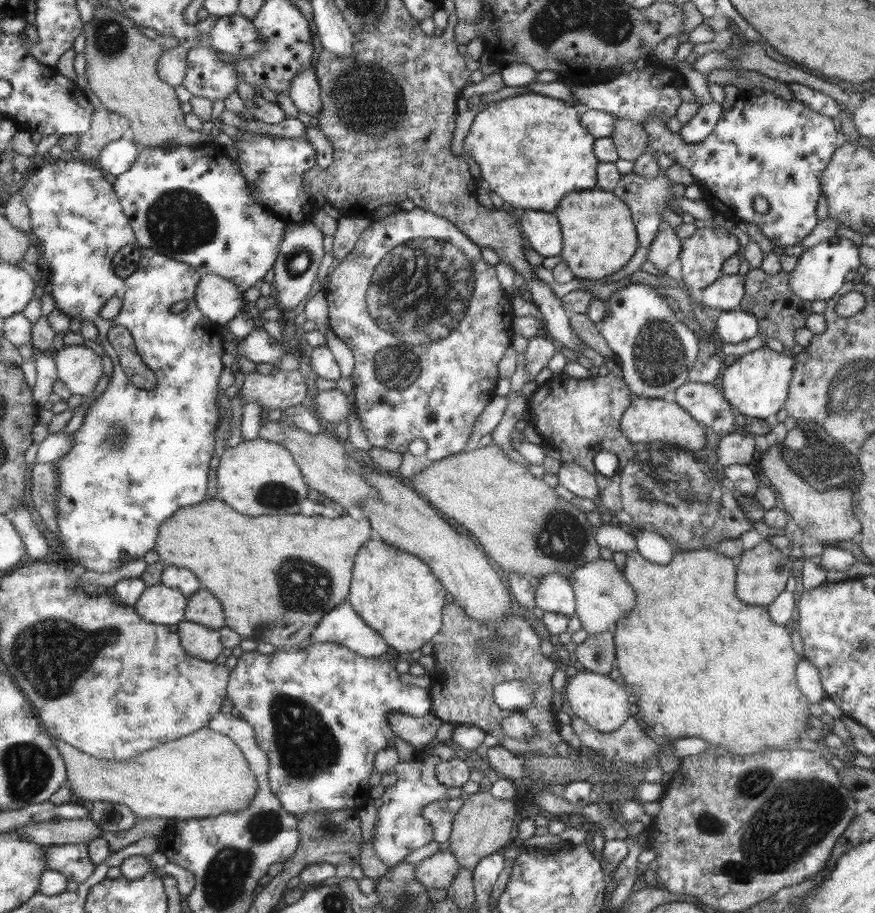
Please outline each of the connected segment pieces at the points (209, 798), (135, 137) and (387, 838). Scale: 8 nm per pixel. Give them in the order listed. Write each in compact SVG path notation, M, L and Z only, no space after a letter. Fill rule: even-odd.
M208 726L194 730L187 736L161 744L153 750L147 750L145 754L137 754L135 758L129 758L125 762L113 762L113 760L99 760L93 758L65 740L55 740L60 753L68 766L68 780L75 797L89 800L89 802L108 802L129 807L128 810L138 820L157 816L158 819L189 820L201 819L219 814L237 814L243 812L251 797L256 793L256 776L252 774L248 761L239 747L224 734L211 730Z
M101 5L93 9L94 15L84 28L86 59L85 75L88 78L92 92L101 102L101 107L109 112L125 115L130 122L130 136L135 144L142 147L161 147L169 150L178 146L191 146L201 140L208 140L209 134L191 130L183 126L183 112L179 110L179 100L174 93L174 87L169 86L156 73L156 60L160 57L161 48L145 38L135 26L133 21L123 10L121 12Z
M423 746L421 750L415 751L409 763L398 762L394 766L397 781L393 786L385 788L381 796L383 804L377 810L369 842L379 861L387 867L393 867L410 852L433 841L431 826L421 816L423 808L431 802L459 797L462 792L459 787L447 788L437 782L433 769L434 760L428 756L427 749L431 749L431 746Z

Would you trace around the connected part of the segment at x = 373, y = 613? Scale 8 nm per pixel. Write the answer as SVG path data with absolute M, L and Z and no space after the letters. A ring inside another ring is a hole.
M369 539L360 546L361 554L357 554L357 562L353 564L353 590L349 590L349 602L353 602L353 610L364 622L369 624L385 638L392 653L413 652L432 640L440 630L441 608L445 602L445 590L432 569L416 555L401 551L399 548L382 541Z

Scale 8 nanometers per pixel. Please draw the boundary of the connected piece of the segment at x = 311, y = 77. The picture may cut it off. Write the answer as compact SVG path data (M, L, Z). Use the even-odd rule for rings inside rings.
M313 66L303 67L291 79L288 96L299 112L304 112L316 118L321 110L320 90L316 81Z

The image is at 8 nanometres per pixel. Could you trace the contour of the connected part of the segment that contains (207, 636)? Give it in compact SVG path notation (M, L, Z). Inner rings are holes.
M181 621L177 624L176 633L180 635L180 645L195 658L214 661L221 652L219 634L203 628L200 623Z

